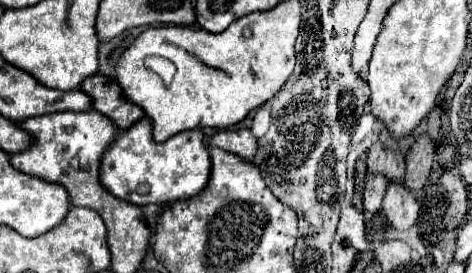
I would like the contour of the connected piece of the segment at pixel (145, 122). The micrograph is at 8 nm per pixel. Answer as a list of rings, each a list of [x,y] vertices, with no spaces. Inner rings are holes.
[[[148,117],[136,121],[130,129],[120,131],[118,137],[104,151],[100,161],[100,183],[114,197],[134,203],[134,205],[164,205],[180,199],[190,199],[198,195],[210,177],[210,155],[204,143],[204,133],[200,129],[182,131],[164,143],[152,139],[152,123]],[[140,183],[150,185],[148,195],[138,195],[136,187]]]

